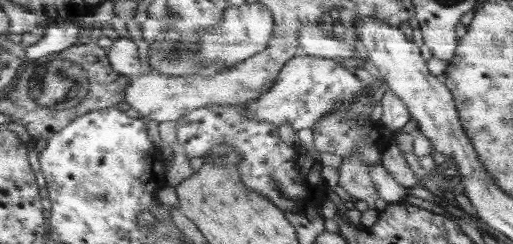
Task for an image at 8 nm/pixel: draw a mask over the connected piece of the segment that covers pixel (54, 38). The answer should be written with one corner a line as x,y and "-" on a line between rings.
73,22
50,23
47,36
41,42
27,48
27,62
33,62
75,46
79,37
78,28
78,24

